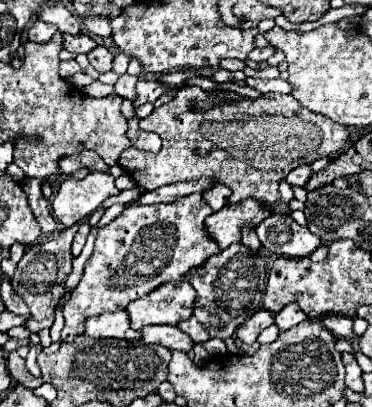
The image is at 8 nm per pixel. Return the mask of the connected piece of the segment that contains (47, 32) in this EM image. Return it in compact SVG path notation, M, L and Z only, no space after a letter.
M35 21L27 31L29 41L35 41L35 43L47 43L55 33L57 33L57 27L45 21Z

